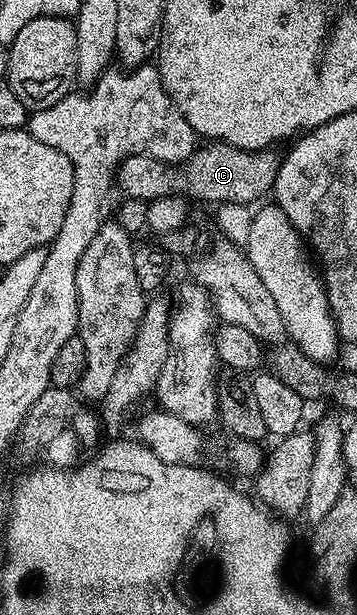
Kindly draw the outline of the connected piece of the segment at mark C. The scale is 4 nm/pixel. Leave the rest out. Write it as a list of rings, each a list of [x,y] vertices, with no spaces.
[[[211,141],[203,146],[200,146],[182,165],[167,163],[164,159],[157,159],[147,153],[125,156],[118,162],[117,170],[119,187],[124,191],[122,194],[128,199],[150,201],[182,193],[184,196],[192,195],[195,199],[204,199],[205,202],[211,203],[210,205],[220,203],[255,205],[260,202],[258,199],[262,195],[272,194],[281,162],[278,150],[239,151],[233,145],[218,141]]]

